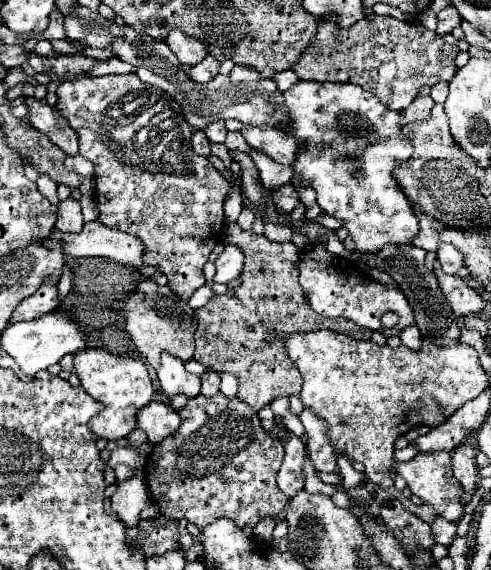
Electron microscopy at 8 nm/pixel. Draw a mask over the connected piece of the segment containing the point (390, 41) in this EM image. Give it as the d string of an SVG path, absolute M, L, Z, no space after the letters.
M368 16L356 24L352 24L350 28L340 28L338 24L334 24L332 18L328 18L326 22L318 24L318 32L314 34L314 44L304 52L300 64L294 66L294 72L298 74L300 80L316 80L316 82L350 82L350 84L358 84L364 90L372 92L388 110L396 110L400 112L402 108L406 108L408 104L412 104L412 100L416 98L418 90L428 84L434 86L438 82L450 82L452 76L458 72L454 58L458 54L458 46L450 46L446 44L436 32L426 30L422 24L408 24L408 22L400 22L392 16Z

